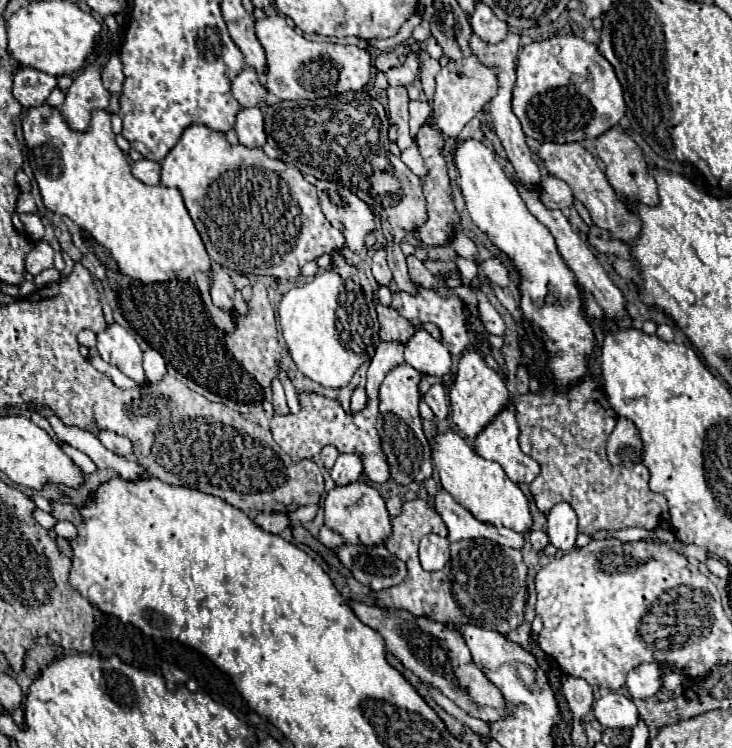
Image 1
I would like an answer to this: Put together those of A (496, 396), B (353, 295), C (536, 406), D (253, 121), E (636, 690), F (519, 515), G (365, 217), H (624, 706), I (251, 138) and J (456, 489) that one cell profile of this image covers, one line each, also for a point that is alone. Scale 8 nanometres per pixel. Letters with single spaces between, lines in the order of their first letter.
A
B
C
D I
E
F J
G
H

